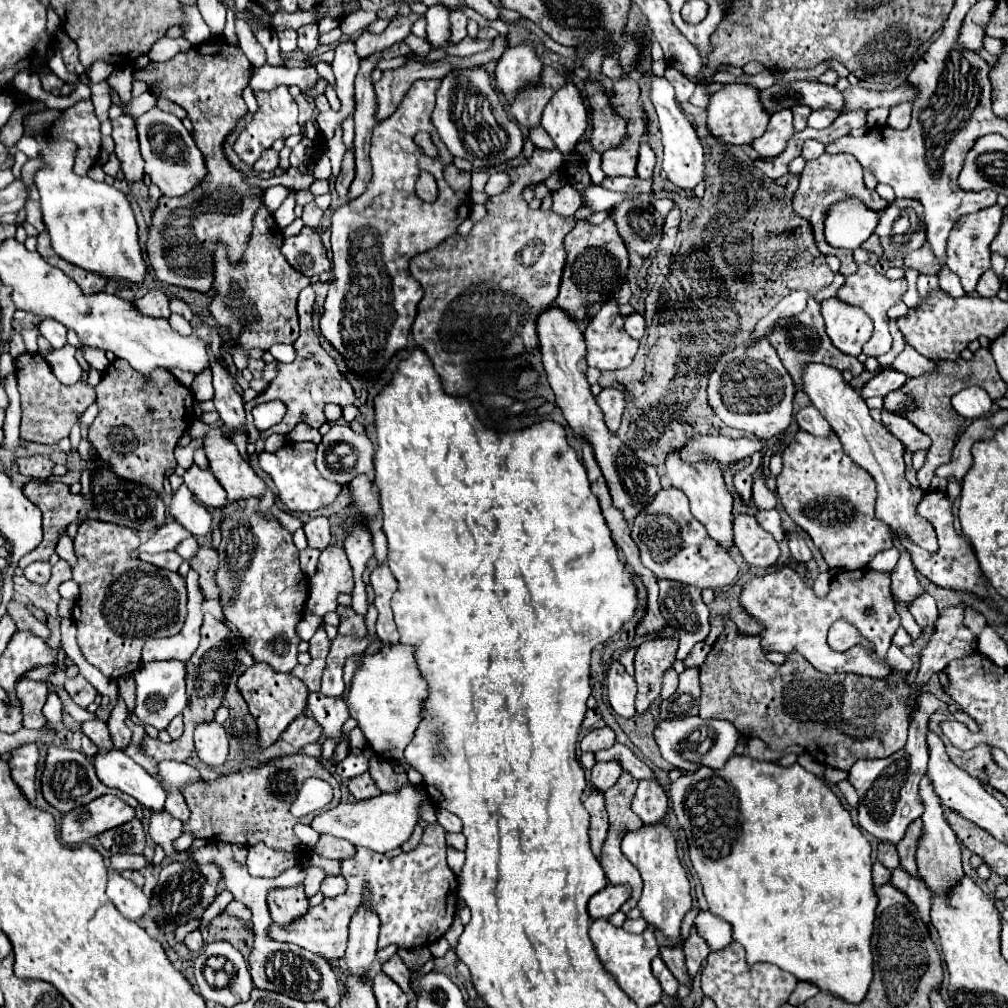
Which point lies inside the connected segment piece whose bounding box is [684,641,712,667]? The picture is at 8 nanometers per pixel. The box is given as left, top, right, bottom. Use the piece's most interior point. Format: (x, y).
(697, 656)

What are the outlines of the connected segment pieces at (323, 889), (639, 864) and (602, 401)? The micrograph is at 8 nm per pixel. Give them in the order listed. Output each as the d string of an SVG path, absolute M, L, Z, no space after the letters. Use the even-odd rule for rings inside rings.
M342 875L326 877L326 879L322 881L322 885L320 885L320 893L322 893L324 897L336 897L336 895L340 895L340 893L344 891L344 887L346 887L346 883L344 883L344 877L342 877Z
M660 823L652 827L642 827L636 833L628 833L622 839L622 853L640 871L644 881L644 889L638 899L638 909L642 911L642 919L648 925L652 925L656 931L662 931L672 945L680 945L682 921L692 907L692 897L690 897L690 883L684 867L680 865L676 853L676 841L670 829Z
M604 387L598 395L596 395L596 403L604 413L604 423L606 427L616 433L618 425L620 425L620 417L624 411L624 395L614 389L614 387Z

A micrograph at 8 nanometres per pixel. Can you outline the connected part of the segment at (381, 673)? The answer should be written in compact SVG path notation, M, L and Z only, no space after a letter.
M400 643L384 647L376 655L364 655L360 671L354 673L352 689L348 695L350 717L358 721L370 749L388 761L402 757L406 745L414 737L414 729L420 723L420 707L426 699L426 683L416 669L412 647Z

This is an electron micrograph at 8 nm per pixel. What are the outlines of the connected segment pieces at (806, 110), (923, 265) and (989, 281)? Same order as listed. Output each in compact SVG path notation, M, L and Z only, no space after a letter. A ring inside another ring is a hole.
M794 105L792 107L792 115L794 115L794 129L796 131L802 131L804 127L806 127L806 119L808 119L808 115L810 115L810 107L806 107L806 105Z
M928 247L910 251L908 255L904 255L902 261L904 261L904 271L916 269L918 273L924 275L936 275L936 271L940 271L940 265L936 263L936 259L932 259L932 251L928 251Z
M992 269L984 271L984 275L980 277L978 285L976 285L976 291L980 297L994 297L1000 289L1000 279L996 277L996 273Z

